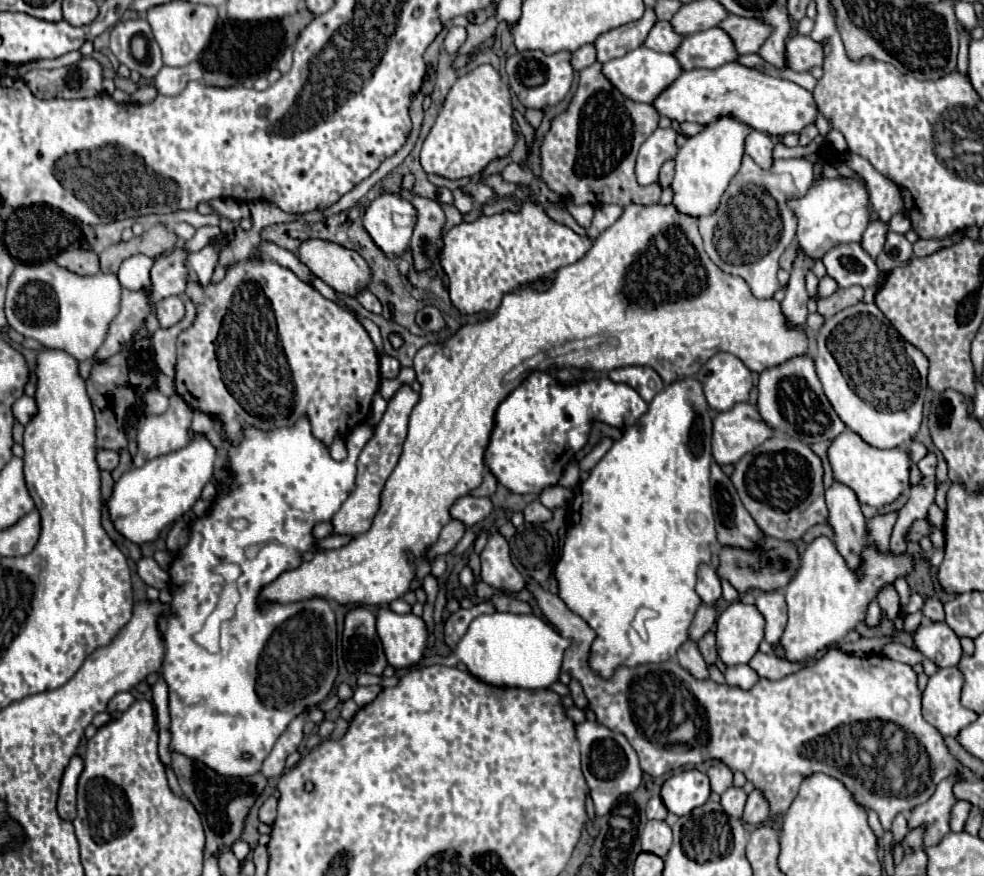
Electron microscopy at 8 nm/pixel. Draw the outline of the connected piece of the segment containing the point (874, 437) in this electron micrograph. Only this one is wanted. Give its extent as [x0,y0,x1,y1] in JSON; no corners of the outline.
[817,303,927,449]

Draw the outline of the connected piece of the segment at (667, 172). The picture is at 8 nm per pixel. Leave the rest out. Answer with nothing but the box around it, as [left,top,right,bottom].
[659,161,675,189]

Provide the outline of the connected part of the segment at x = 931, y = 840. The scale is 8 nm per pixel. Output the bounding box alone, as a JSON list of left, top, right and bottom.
[909,775,963,845]

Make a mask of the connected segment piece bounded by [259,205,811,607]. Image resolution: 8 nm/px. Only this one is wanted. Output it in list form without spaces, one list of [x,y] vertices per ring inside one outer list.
[[[627,205],[623,215],[593,241],[591,249],[577,263],[557,269],[549,289],[537,291],[523,285],[517,291],[505,293],[491,317],[465,323],[445,343],[429,343],[419,349],[413,365],[417,381],[421,383],[419,403],[411,411],[409,435],[401,459],[383,487],[381,507],[371,529],[353,537],[341,549],[317,551],[311,561],[287,569],[287,573],[281,573],[267,589],[259,591],[259,603],[291,603],[323,597],[339,605],[385,607],[403,597],[415,577],[415,563],[409,561],[409,553],[413,553],[413,557],[423,557],[439,539],[443,525],[451,521],[451,505],[481,485],[485,473],[483,453],[493,429],[495,409],[533,369],[547,371],[555,363],[607,373],[617,367],[647,365],[655,369],[665,383],[673,383],[685,375],[695,375],[717,351],[731,353],[751,371],[761,373],[793,357],[809,355],[809,345],[811,339],[805,325],[791,325],[779,301],[773,297],[757,299],[741,277],[723,273],[711,257],[707,257],[695,219],[679,215],[673,205]]]

